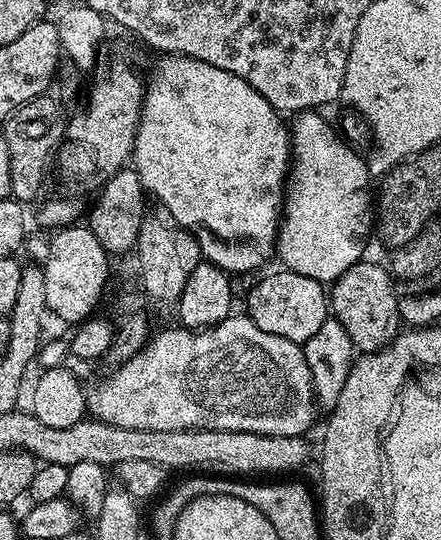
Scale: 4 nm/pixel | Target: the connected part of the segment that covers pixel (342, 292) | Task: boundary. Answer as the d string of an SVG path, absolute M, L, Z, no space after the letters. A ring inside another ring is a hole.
M361 259L354 266L348 267L338 280L333 282L328 293L328 305L332 310L332 316L344 323L348 339L352 339L359 354L378 352L389 345L400 332L399 294L394 293L395 278L387 266L385 269L384 266L368 260Z

